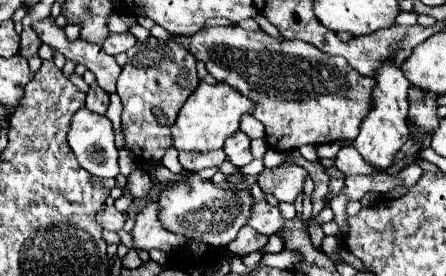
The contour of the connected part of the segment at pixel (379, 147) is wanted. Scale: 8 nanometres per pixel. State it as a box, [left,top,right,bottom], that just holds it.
[353,62,409,172]

